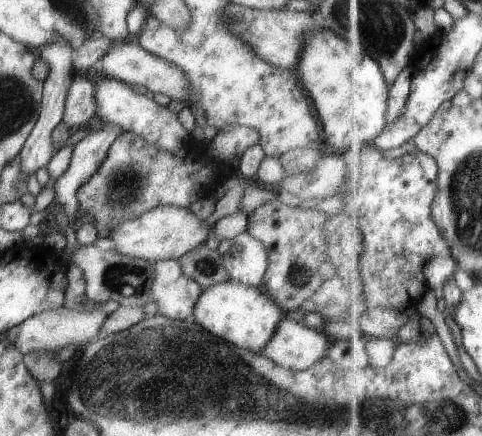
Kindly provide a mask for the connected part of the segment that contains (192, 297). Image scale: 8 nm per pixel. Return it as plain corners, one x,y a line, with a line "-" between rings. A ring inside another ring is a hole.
176,259
153,263
156,272
152,287
158,314
178,321
194,321
194,308
203,288
188,278

